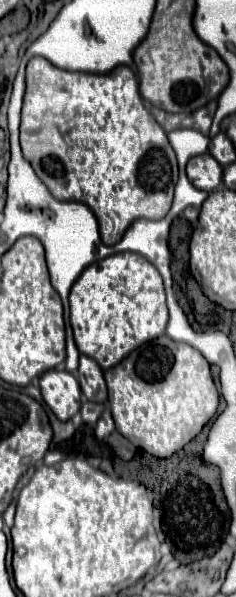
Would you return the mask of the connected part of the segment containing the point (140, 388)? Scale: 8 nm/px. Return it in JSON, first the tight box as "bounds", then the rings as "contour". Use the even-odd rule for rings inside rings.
{"bounds":[104,336,218,458],"contour":[[[168,336],[154,338],[132,350],[120,364],[106,370],[104,378],[108,384],[108,402],[116,422],[116,430],[136,448],[156,458],[168,458],[180,448],[184,448],[216,414],[218,408],[218,390],[212,382],[210,364],[200,352],[196,352],[196,348],[182,342],[174,342]]]}

